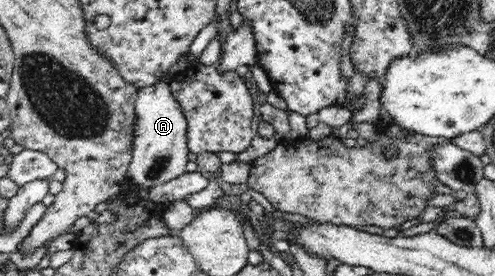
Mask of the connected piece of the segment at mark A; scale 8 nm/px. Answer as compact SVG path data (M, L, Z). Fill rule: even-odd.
M165 77L151 87L137 93L135 102L136 125L134 130L133 155L127 177L142 188L163 185L186 173L188 153L186 116L170 93L170 78Z

